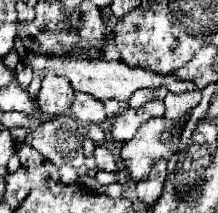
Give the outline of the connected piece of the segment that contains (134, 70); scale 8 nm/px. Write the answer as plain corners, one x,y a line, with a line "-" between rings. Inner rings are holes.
29,53
23,63
29,63
33,67
33,71
39,71
39,69
47,69
47,71
53,71
53,73
61,73
63,77
67,77
71,83
73,83
73,89
75,91
83,91
83,93
89,93
101,101
107,101
107,99
117,99
121,103
127,103
129,97
137,91
137,89
143,89
143,87
159,87
159,85
165,85
169,91
173,93
183,93
183,91
193,91
195,85
189,85
189,81
177,81
173,79
171,75
157,75
157,73
149,73
149,71
143,71
139,67
129,67
125,65
123,61
81,61
81,59
67,59
67,57
45,57
45,55
35,55
35,53

